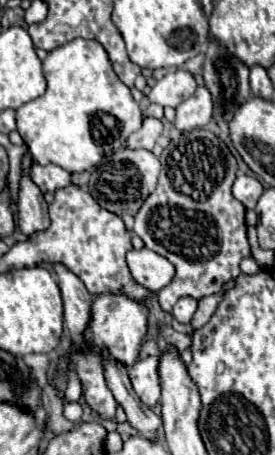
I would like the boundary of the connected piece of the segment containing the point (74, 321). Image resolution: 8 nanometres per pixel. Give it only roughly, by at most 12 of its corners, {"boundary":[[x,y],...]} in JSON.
{"boundary":[[52,264],[64,300],[64,322],[82,342],[92,294],[64,264]]}

